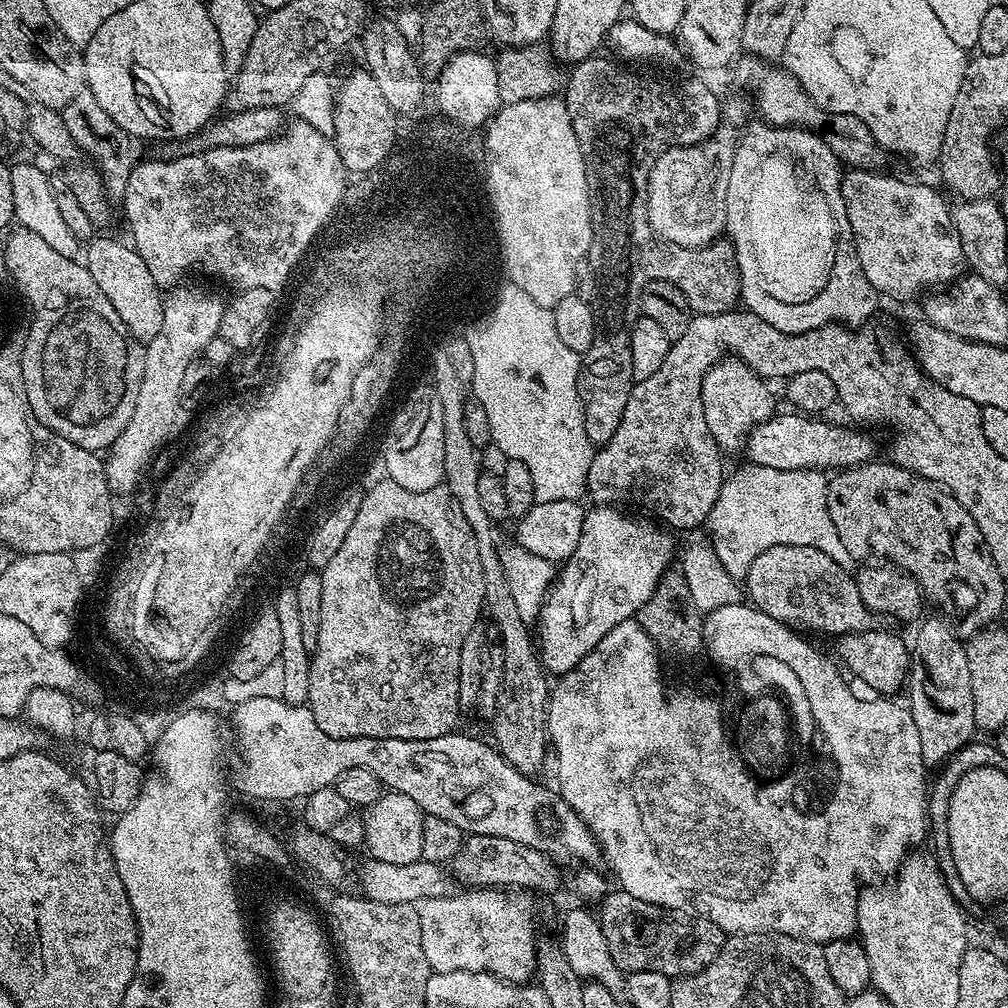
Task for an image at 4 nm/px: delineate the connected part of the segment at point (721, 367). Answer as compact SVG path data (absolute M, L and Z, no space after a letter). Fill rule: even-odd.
M720 358L702 378L702 406L706 414L708 433L725 453L732 452L736 443L777 411L776 400L768 389L769 381L759 376L750 366L735 358Z

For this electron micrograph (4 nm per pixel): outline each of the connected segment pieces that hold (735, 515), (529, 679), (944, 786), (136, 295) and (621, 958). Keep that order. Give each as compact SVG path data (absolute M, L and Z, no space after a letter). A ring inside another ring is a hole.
M747 463L746 466L732 471L725 477L723 486L718 494L718 501L708 516L706 525L709 543L718 555L728 573L737 580L747 577L750 562L754 562L759 554L770 549L772 546L814 546L815 549L828 554L834 562L843 569L855 571L858 562L852 555L847 553L846 546L838 537L838 530L830 519L828 508L828 480L823 478L810 478L811 473L802 471L776 470L773 467L761 464Z
M449 458L444 461L443 483L454 494L458 506L462 506L462 514L466 514L470 530L474 530L474 538L478 542L478 556L482 558L484 607L487 615L492 615L492 620L496 623L496 632L500 635L498 650L504 659L504 673L500 679L500 693L496 695L496 714L491 721L492 732L496 735L494 747L517 771L536 774L534 772L544 764L544 747L547 749L550 744L546 735L550 680L540 662L533 629L526 622L522 622L522 614L518 614L518 602L514 602L510 586L506 586L506 574L502 574L502 562L498 562L496 553L498 539L496 540L496 534L492 530L494 522L490 514L486 514L478 495L478 478L481 474L482 465L479 459Z
M978 740L969 741L966 747L960 748L945 761L945 764L939 769L940 774L935 782L931 783L928 795L928 842L932 844L932 861L938 868L939 872L944 875L944 884L950 890L952 897L957 900L961 906L968 906L973 903L971 894L966 890L966 886L962 886L962 878L958 874L958 870L954 866L954 856L951 853L950 836L949 836L949 812L950 800L953 798L954 790L957 788L958 782L962 776L968 773L971 769L978 768L1001 768L1004 761L1001 756L996 753L994 747Z
M106 234L97 235L87 245L82 263L87 268L90 278L98 282L98 290L106 294L110 306L114 306L118 318L122 318L122 323L126 325L126 330L130 330L133 338L141 342L152 340L162 326L165 301L162 290L154 282L146 262L142 262L131 243L123 244L112 236L103 235Z
M623 890L609 891L598 904L598 919L602 934L606 934L606 946L610 946L610 958L614 958L621 972L658 970L673 978L695 976L714 958L718 958L726 943L726 933L707 918L679 920L679 915L659 908L656 904L642 902Z

